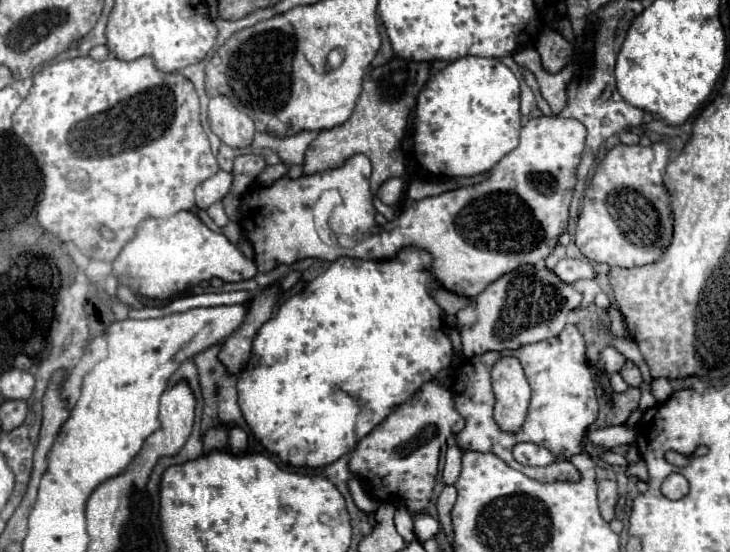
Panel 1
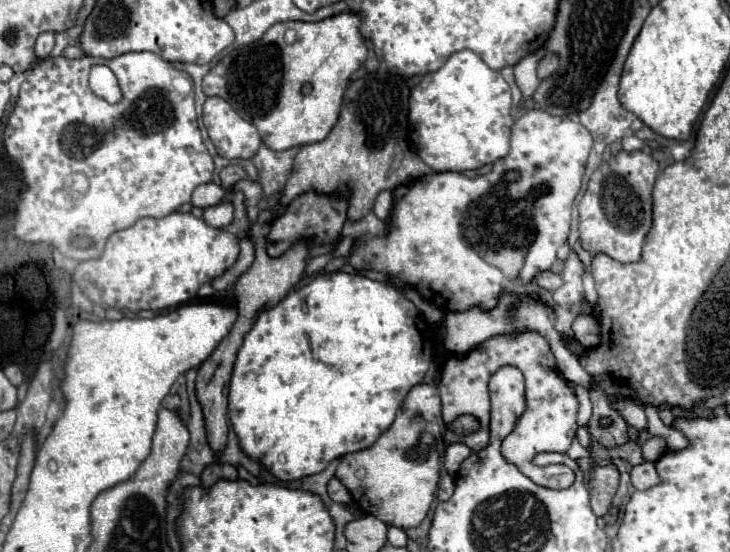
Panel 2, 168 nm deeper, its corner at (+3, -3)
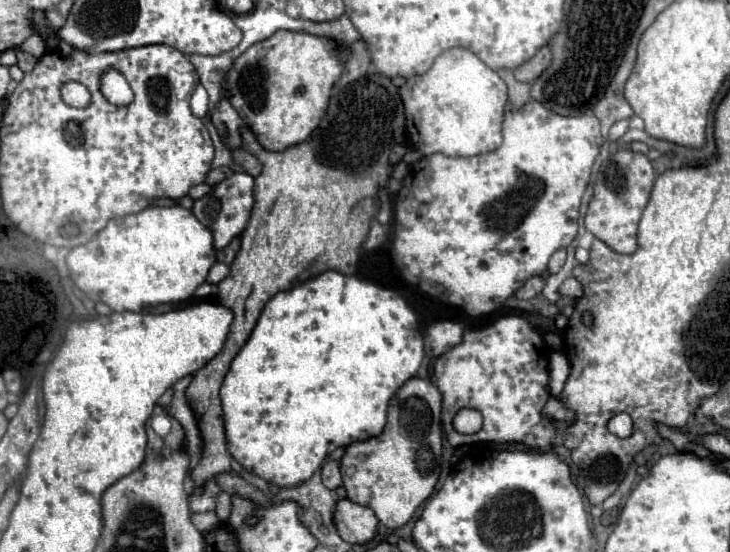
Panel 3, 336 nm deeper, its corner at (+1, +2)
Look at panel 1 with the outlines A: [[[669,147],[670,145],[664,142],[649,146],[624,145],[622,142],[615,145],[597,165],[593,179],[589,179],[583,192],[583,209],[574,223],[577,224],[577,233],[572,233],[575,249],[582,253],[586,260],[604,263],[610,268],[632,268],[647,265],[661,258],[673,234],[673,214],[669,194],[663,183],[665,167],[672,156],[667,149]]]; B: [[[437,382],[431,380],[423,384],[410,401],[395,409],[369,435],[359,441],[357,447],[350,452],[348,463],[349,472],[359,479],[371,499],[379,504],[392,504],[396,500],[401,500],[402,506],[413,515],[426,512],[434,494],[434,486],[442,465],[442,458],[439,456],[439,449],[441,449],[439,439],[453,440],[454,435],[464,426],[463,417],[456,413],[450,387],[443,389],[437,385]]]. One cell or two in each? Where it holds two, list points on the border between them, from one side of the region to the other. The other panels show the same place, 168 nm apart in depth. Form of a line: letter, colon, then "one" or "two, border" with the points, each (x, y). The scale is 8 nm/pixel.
A: one
B: one

